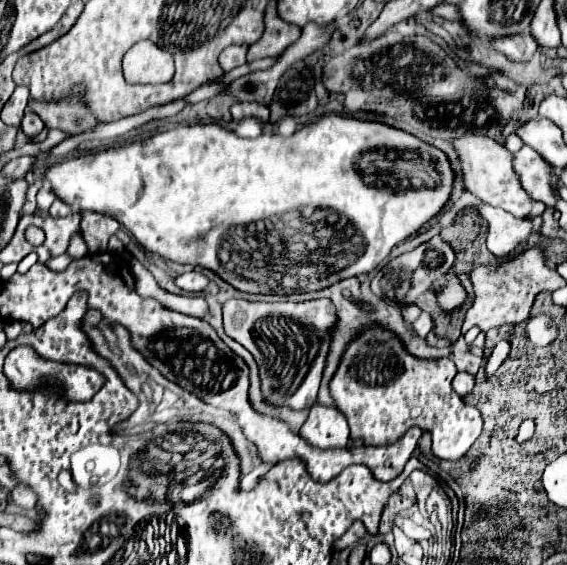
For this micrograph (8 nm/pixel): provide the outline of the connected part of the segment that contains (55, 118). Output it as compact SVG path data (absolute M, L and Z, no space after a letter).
M76 89L76 97L68 105L44 105L30 101L28 107L40 115L48 129L62 129L68 135L78 135L98 125L98 119L78 103L78 97L80 89Z

